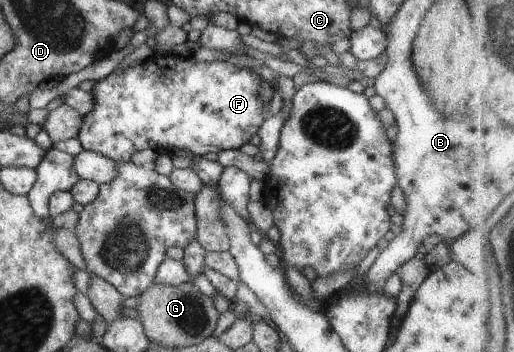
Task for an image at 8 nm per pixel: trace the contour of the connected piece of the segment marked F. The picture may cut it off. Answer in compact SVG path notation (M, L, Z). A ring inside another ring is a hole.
M154 53L148 61L137 63L135 66L125 70L116 70L101 80L96 81L91 94L94 98L95 106L89 114L83 116L83 120L77 135L84 150L96 152L103 156L112 158L117 164L130 161L130 157L141 149L153 149L158 153L168 153L168 149L182 151L192 154L193 156L202 157L205 153L219 154L224 150L239 150L244 143L248 143L253 135L262 134L260 126L270 116L269 103L265 103L260 96L263 79L250 68L235 65L233 61L196 61L189 56L178 56L176 53Z

